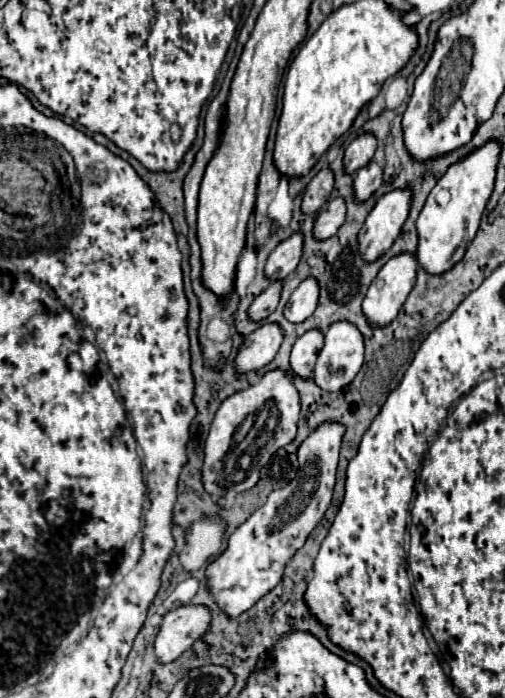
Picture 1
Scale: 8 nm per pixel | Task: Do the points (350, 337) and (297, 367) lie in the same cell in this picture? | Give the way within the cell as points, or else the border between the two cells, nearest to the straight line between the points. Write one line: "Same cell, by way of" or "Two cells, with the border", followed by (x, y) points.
Two cells, with the border (312, 378), (319, 351), (321, 351), (322, 349), (324, 331)

